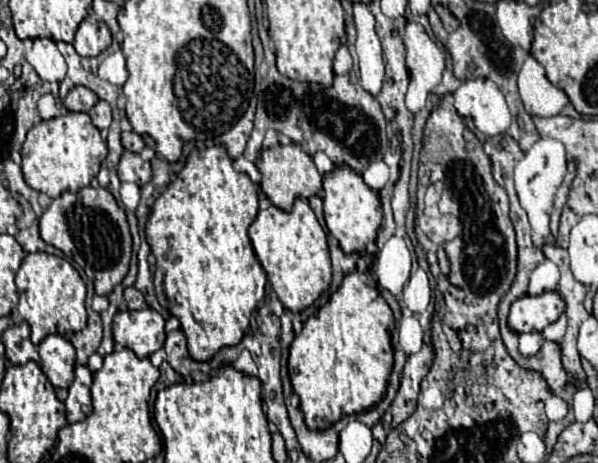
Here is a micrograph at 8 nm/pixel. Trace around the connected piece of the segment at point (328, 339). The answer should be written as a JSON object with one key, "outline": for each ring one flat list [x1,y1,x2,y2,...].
{"outline":[[353,270,345,274,337,292,303,324,303,330,295,336,289,348,289,376,293,392,301,398,301,412,305,414,307,426,313,430,321,426,331,426,345,414,357,414,373,404,377,404,387,388,387,380,393,366,391,332,395,328,395,318,389,304,383,300,375,278,369,270]]}

